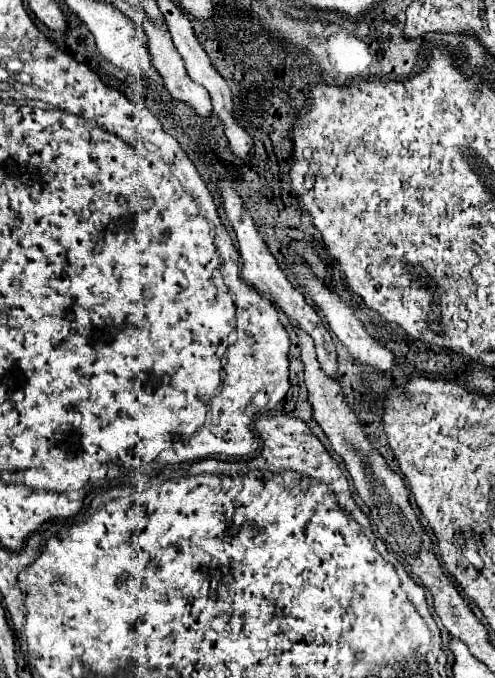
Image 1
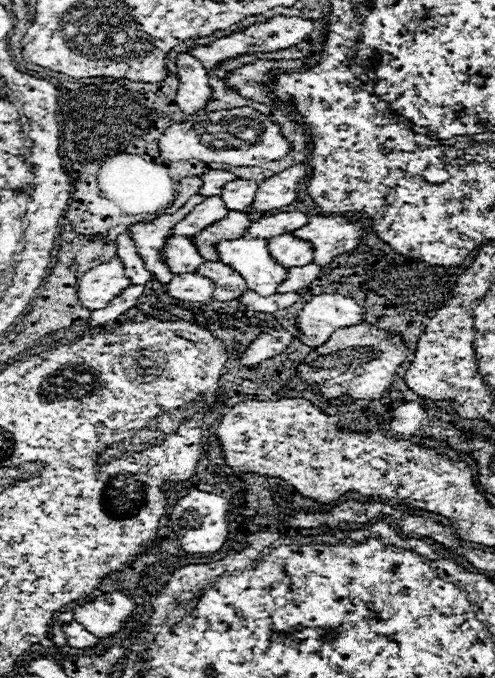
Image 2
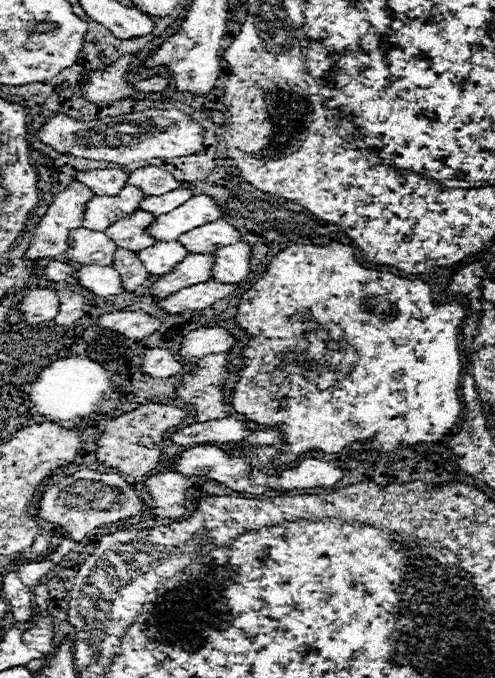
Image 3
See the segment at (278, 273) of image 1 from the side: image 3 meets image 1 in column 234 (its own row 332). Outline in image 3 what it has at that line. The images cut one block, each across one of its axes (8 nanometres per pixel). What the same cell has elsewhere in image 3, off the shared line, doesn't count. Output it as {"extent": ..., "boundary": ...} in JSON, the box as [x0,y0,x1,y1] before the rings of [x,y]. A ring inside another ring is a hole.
{"extent":[180,326,240,358],"boundary":[[[216,326],[216,328],[198,328],[186,334],[180,342],[182,358],[200,358],[208,354],[228,354],[238,346],[240,338],[232,334],[232,330]]]}

